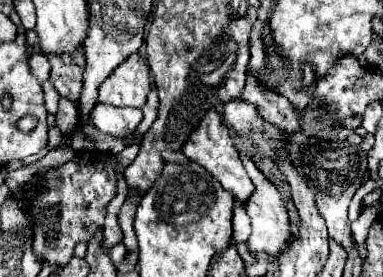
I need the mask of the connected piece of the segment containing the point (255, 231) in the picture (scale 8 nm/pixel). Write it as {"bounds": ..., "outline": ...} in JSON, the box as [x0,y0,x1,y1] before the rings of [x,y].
{"bounds":[239,151,291,257],"outline":[[[239,151],[239,157],[245,165],[245,171],[249,173],[253,185],[255,185],[255,191],[253,191],[253,197],[249,197],[249,201],[239,201],[243,205],[243,209],[247,211],[249,219],[251,219],[251,235],[247,239],[247,249],[249,251],[267,251],[269,257],[277,257],[279,255],[279,249],[283,249],[289,241],[291,241],[291,233],[289,233],[289,215],[287,215],[287,209],[281,201],[281,195],[279,191],[275,189],[273,183],[269,183],[265,179],[265,175],[255,167],[255,163],[251,159],[247,159],[247,155],[243,151]]]}

